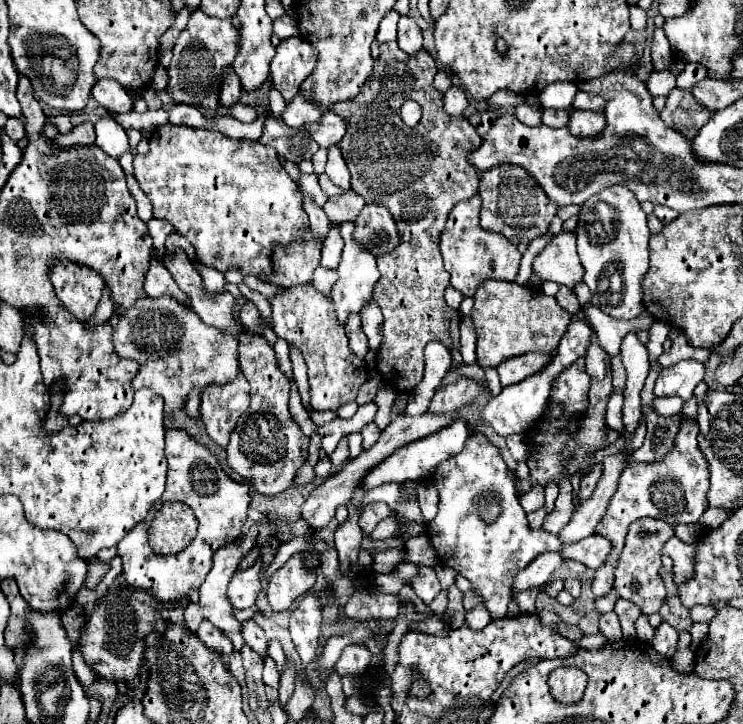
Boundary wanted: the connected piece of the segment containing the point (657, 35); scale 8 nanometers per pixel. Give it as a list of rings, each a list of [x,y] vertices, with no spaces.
[[[656,29],[654,31],[654,41],[652,41],[652,61],[656,71],[664,71],[668,69],[668,65],[672,63],[672,49],[670,43],[664,35],[664,29]]]

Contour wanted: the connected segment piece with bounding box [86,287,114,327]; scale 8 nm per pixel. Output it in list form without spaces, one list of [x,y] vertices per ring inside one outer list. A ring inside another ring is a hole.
[[[106,287],[104,293],[102,293],[102,301],[98,303],[98,309],[96,309],[94,317],[90,317],[90,321],[86,325],[90,325],[90,327],[102,325],[104,321],[108,321],[112,317],[112,311],[114,311],[114,303],[110,301],[110,289]]]

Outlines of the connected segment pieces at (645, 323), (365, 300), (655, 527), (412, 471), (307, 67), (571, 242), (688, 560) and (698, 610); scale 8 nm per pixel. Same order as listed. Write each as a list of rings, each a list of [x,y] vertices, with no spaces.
[[[588,305],[584,307],[584,315],[590,319],[600,347],[606,351],[610,356],[616,356],[620,352],[622,337],[626,337],[628,333],[636,331],[637,329],[649,329],[655,319],[647,312],[644,312],[639,317],[632,319],[632,321],[620,321],[620,319],[612,319],[606,317],[598,307]]]
[[[342,223],[340,225],[340,233],[342,233],[342,239],[344,239],[344,253],[342,253],[342,261],[338,265],[338,281],[336,285],[332,287],[332,301],[334,301],[334,307],[336,307],[336,315],[338,315],[338,323],[344,327],[346,321],[348,321],[348,315],[350,313],[360,313],[368,303],[370,303],[370,297],[372,297],[372,289],[376,285],[376,281],[380,279],[380,271],[376,269],[376,259],[372,253],[366,253],[364,249],[358,249],[358,243],[352,239],[352,231],[354,231],[354,225],[352,223]]]
[[[638,519],[628,527],[626,535],[626,545],[618,557],[618,565],[614,569],[614,591],[618,593],[620,599],[632,601],[642,609],[644,615],[652,615],[660,609],[666,597],[664,581],[658,573],[660,569],[660,555],[664,549],[664,543],[674,535],[672,525],[666,521],[654,521],[654,519]]]
[[[464,419],[456,421],[456,425],[450,425],[446,429],[442,429],[440,433],[434,433],[430,437],[424,437],[424,439],[418,439],[410,445],[404,445],[402,449],[398,449],[396,453],[392,453],[390,457],[386,457],[380,465],[372,467],[370,473],[360,481],[360,485],[368,491],[368,489],[374,489],[376,485],[382,485],[382,483],[404,483],[404,481],[420,481],[420,479],[426,479],[432,475],[432,471],[442,463],[446,461],[446,457],[454,457],[458,453],[462,453],[462,447],[468,439],[470,431],[468,431],[468,423]]]
[[[290,37],[280,41],[276,47],[276,57],[270,63],[272,85],[282,93],[286,101],[290,101],[302,81],[314,71],[318,61],[318,51],[304,41],[302,37]]]
[[[558,233],[534,259],[534,271],[544,281],[554,281],[558,285],[566,285],[568,289],[574,289],[584,275],[584,267],[580,265],[576,253],[576,233]]]
[[[672,537],[666,543],[664,553],[670,555],[672,561],[674,561],[672,577],[674,577],[676,585],[682,585],[682,583],[686,583],[688,579],[694,577],[694,555],[696,555],[694,547],[696,545],[686,545],[680,539],[676,539],[676,537]]]
[[[696,605],[690,609],[690,617],[692,621],[712,621],[712,615],[718,611],[718,607],[702,607],[702,605]]]

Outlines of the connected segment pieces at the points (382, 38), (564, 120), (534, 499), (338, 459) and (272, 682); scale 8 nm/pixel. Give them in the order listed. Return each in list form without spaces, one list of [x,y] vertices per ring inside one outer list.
[[[390,11],[386,13],[378,33],[376,33],[376,41],[378,43],[388,43],[388,41],[396,41],[396,25],[398,25],[398,19],[400,15],[396,11]]]
[[[544,109],[542,123],[552,129],[560,129],[560,127],[568,125],[568,117],[570,117],[568,109]]]
[[[534,485],[528,493],[520,497],[519,501],[527,514],[532,513],[544,506],[544,489],[539,485]]]
[[[346,436],[339,442],[334,453],[330,455],[330,461],[334,463],[334,467],[340,467],[340,465],[346,463],[348,459],[350,459],[350,451],[348,447],[348,438]]]
[[[269,655],[263,658],[263,661],[264,670],[262,675],[264,683],[278,690],[280,675],[277,671],[275,661]]]

